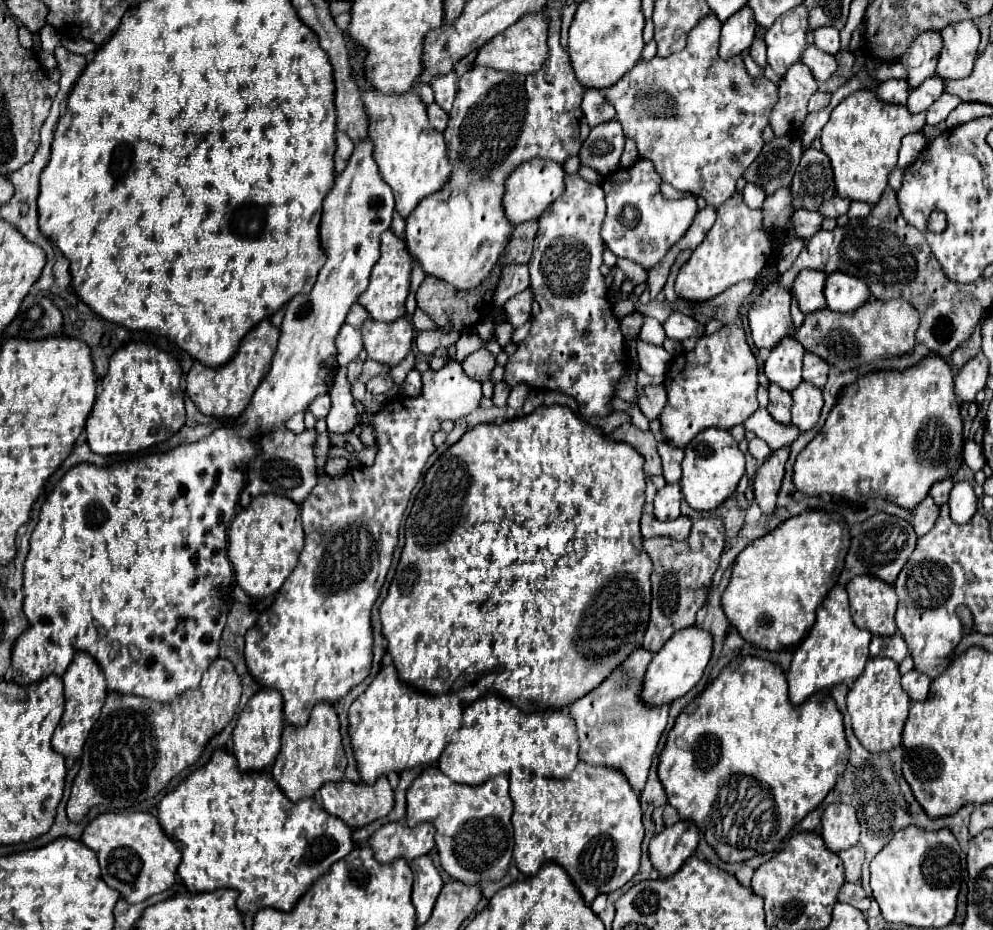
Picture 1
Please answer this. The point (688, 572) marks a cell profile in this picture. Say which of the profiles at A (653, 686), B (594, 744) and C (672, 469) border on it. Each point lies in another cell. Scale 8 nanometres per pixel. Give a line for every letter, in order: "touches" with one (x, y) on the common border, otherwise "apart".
A: touches (671, 636)
B: touches (647, 650)
C: apart

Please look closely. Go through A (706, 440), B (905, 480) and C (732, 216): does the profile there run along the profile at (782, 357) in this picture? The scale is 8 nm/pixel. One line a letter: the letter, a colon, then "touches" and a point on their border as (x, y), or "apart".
A: apart
B: apart
C: apart

